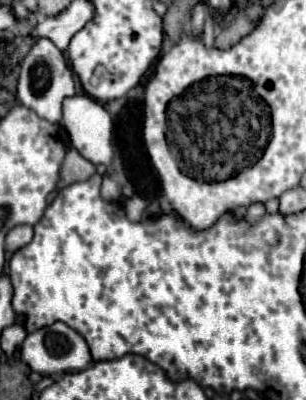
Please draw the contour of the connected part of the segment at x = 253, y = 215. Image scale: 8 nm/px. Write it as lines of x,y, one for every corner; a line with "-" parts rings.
255,203
255,205
251,205
251,207
247,209
247,213
245,213
245,221
247,221
249,225
253,225
253,223
257,223
263,215
265,215
265,207
263,207
261,203

